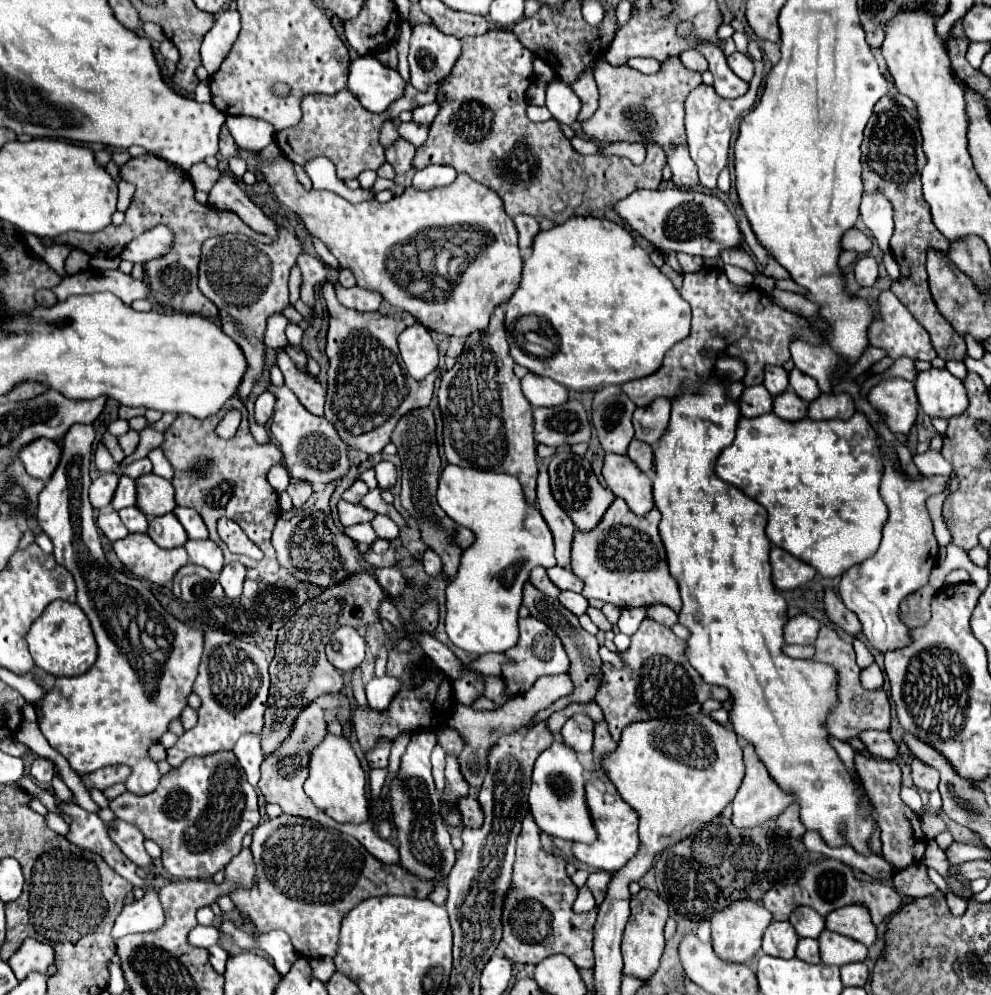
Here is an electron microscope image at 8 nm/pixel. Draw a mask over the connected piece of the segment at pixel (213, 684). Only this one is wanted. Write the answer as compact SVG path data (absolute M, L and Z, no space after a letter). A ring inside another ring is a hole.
M208 631L204 639L200 673L194 681L194 693L198 693L202 699L198 725L186 731L178 743L168 749L166 761L172 767L178 767L188 757L206 757L218 751L232 751L240 735L260 733L264 725L268 687L268 659L264 651L240 641L230 633Z

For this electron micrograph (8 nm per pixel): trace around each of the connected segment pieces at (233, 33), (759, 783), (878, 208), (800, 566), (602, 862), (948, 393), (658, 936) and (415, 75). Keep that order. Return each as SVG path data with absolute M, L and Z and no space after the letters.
M234 9L224 11L202 41L202 65L214 75L234 45L240 31L240 15Z
M744 745L744 765L746 765L746 777L744 777L736 797L732 801L732 805L734 805L732 823L736 827L754 827L754 825L758 825L758 823L762 823L766 819L778 817L794 801L794 797L774 783L770 773L766 773L764 763L760 763L760 759L758 759L752 745Z
M874 191L874 193L864 193L862 203L860 203L860 217L864 225L872 231L876 243L884 253L890 253L890 237L892 237L892 205L890 201Z
M772 547L770 565L772 565L772 583L778 591L792 591L796 587L804 587L816 575L814 567L802 563L800 559L792 557L780 547Z
M606 777L592 779L586 783L586 801L594 819L594 827L598 831L598 839L590 845L586 843L574 843L574 857L588 867L602 869L608 873L614 873L622 869L636 853L640 847L638 839L638 813L622 801L622 797L616 793L614 785Z
M928 369L916 377L916 393L920 407L930 417L950 419L962 415L968 407L964 383L948 373L948 369Z
M640 889L636 895L632 895L630 901L632 915L626 923L624 937L622 937L622 957L624 957L624 975L634 975L638 979L650 979L658 965L660 965L660 955L664 951L664 923L668 919L668 905L660 899L658 893L650 889Z
M434 25L412 27L410 37L410 83L418 91L426 91L432 83L450 75L456 59L460 57L460 41L444 35Z

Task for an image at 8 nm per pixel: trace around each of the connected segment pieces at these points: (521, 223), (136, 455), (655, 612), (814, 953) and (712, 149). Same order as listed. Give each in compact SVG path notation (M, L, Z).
M518 215L514 217L516 229L518 229L518 239L520 239L520 249L528 249L538 235L538 219L530 215Z
M149 427L145 428L144 435L141 435L142 432L140 432L139 434L139 447L136 448L132 455L127 456L123 459L123 461L121 462L122 466L129 465L135 460L147 457L150 450L160 446L164 441L163 433L153 430Z
M654 605L654 607L648 607L646 617L654 619L656 623L662 623L664 627L672 627L672 625L678 623L678 615L676 615L670 607L666 607L666 605Z
M800 939L796 957L806 961L806 963L820 963L820 951L818 951L818 941L816 939Z
M762 61L756 63L756 73L750 81L750 89L746 95L738 99L724 99L720 97L710 85L700 85L694 91L690 91L686 99L686 133L688 133L688 147L694 163L700 169L700 183L706 189L716 189L716 179L720 171L728 163L728 149L730 149L730 137L732 137L732 123L744 116L754 107L758 87L762 83Z

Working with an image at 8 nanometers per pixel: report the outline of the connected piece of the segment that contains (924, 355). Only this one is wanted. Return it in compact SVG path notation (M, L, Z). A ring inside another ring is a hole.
M884 291L878 299L878 319L870 327L870 345L886 349L888 357L892 359L910 357L910 359L932 361L936 357L930 337L926 335L926 329L910 315L910 311L898 301L898 297L892 291Z

